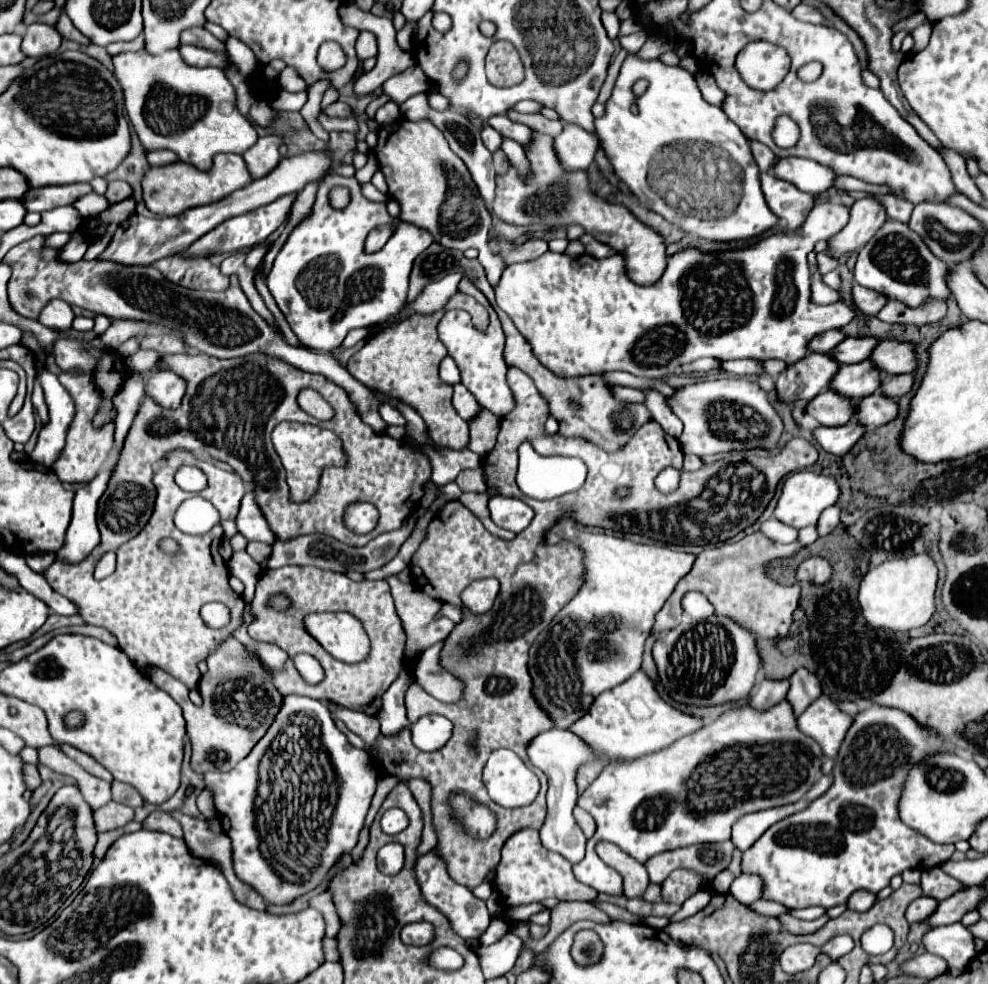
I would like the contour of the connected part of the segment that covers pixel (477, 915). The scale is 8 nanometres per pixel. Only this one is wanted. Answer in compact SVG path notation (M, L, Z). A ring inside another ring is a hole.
M437 849L429 851L427 855L421 855L415 867L417 873L417 883L421 887L421 893L425 897L427 903L435 905L443 915L447 915L451 927L455 929L457 935L461 935L463 939L479 939L483 935L483 931L489 927L493 915L489 913L485 901L479 901L467 887L455 883L449 873L447 873L447 863L445 859L437 853Z

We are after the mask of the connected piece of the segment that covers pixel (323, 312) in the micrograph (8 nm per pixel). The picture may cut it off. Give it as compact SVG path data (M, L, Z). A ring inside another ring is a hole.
M329 173L319 183L311 215L289 235L267 275L269 291L305 347L325 353L333 351L343 343L351 329L365 327L363 323L387 323L401 313L407 303L413 261L433 243L433 237L425 229L399 223L385 247L367 255L363 251L367 233L373 227L391 221L395 219L387 213L385 203L365 199L355 177L347 179ZM335 185L345 185L351 191L351 201L341 211L333 209L327 199L329 189Z

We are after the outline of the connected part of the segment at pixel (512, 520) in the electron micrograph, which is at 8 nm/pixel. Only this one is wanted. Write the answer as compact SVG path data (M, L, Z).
M491 497L489 513L495 525L521 533L533 519L533 509L515 497Z

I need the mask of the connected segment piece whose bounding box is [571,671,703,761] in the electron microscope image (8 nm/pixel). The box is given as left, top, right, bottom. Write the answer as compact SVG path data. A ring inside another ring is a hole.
M637 671L631 679L627 679L619 687L601 693L587 711L587 715L581 717L575 725L571 725L571 731L581 735L581 739L587 745L591 745L595 753L607 753L611 761L617 761L617 759L637 759L647 753L669 747L677 739L701 727L703 719L687 715L669 705L665 699L659 697L655 681L645 671Z

